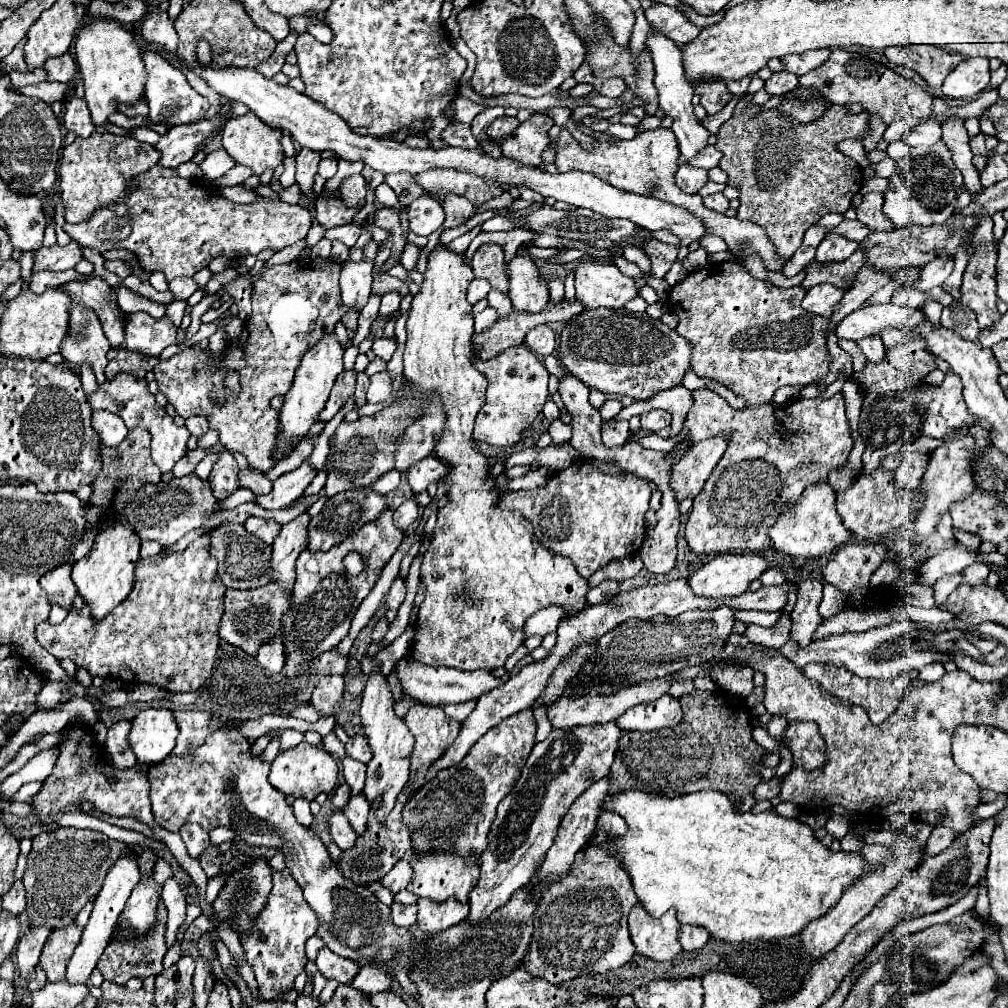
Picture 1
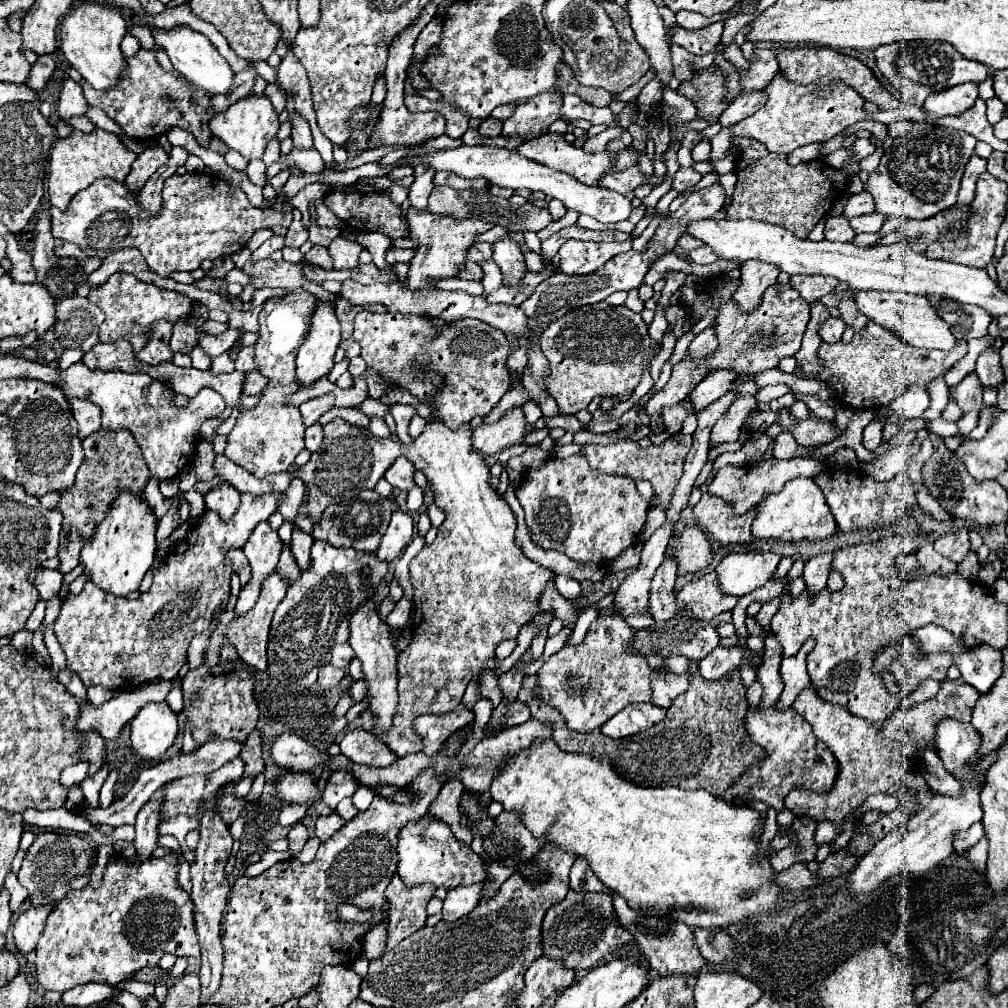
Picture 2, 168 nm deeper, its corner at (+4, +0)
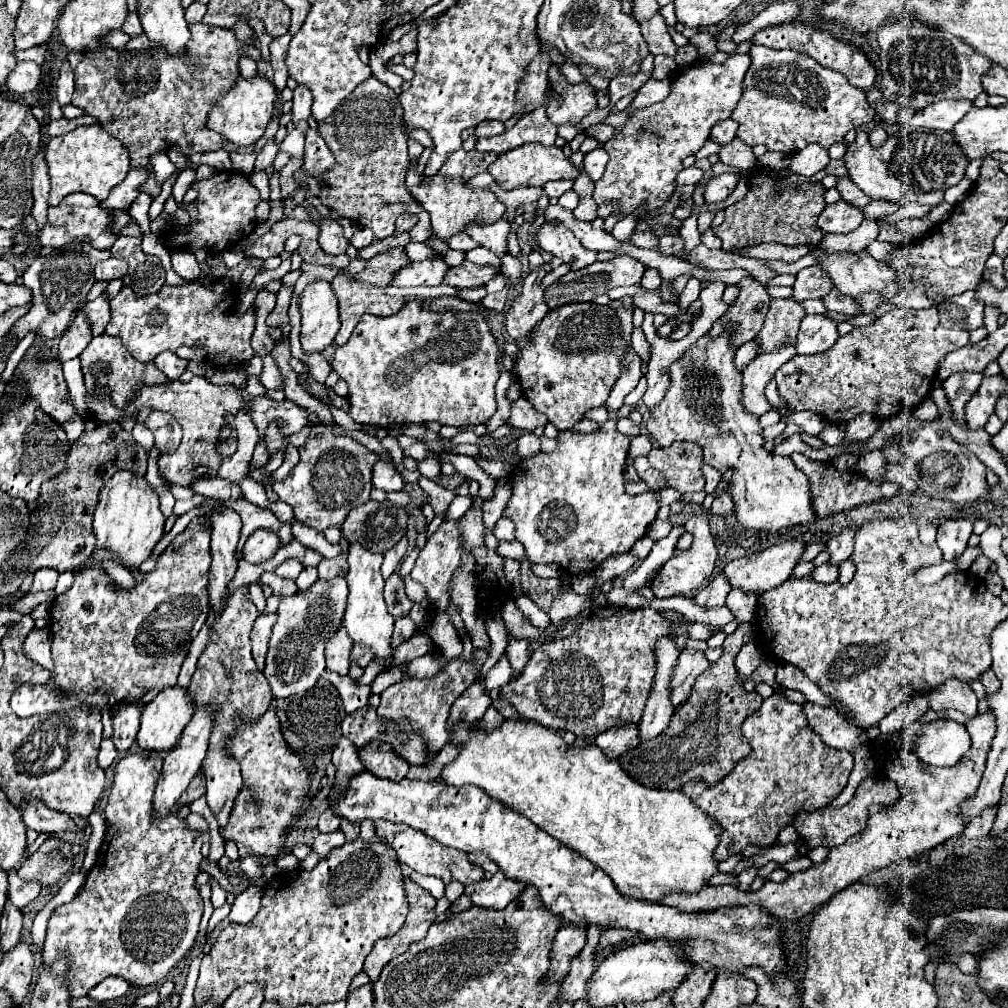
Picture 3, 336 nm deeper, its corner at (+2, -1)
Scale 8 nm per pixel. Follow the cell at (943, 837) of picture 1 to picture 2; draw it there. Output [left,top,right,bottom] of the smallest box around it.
[955,823,983,853]

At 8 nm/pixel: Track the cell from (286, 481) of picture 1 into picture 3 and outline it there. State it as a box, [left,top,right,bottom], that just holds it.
[11,518,211,718]

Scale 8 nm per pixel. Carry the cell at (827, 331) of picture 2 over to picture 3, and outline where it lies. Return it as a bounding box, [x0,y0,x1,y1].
[797,314,839,354]

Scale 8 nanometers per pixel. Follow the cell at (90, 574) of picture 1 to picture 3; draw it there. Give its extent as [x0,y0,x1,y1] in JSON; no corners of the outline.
[93,470,165,574]

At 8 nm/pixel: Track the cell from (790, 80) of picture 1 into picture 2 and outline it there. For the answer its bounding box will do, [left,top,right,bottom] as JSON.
[719,91,763,127]

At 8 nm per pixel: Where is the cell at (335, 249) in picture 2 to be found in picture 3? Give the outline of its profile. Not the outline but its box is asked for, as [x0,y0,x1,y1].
[319,220,349,254]

